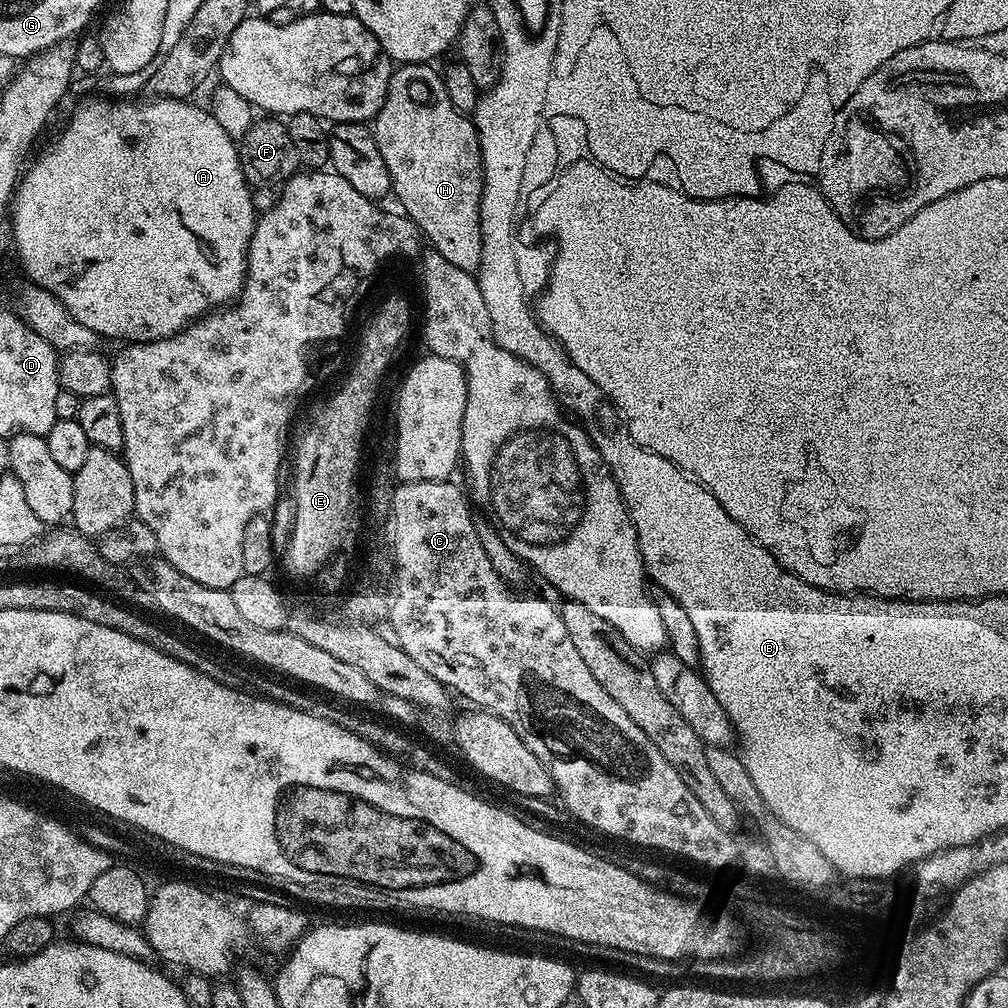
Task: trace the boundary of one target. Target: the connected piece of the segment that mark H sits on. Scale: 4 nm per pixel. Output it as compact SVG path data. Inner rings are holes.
M431 63L426 64L402 64L393 71L389 78L389 88L386 90L385 101L374 117L374 135L376 145L382 154L382 162L386 162L386 170L390 170L392 179L391 195L396 196L396 200L401 204L403 215L409 220L415 222L416 227L420 229L423 239L430 243L431 251L442 254L446 262L451 262L458 266L458 270L466 270L475 273L480 267L482 258L482 230L480 229L480 203L482 202L482 186L484 185L484 156L480 153L480 139L476 133L476 126L467 115L461 114L450 106L450 98L446 94L443 75L439 71L432 69Z

